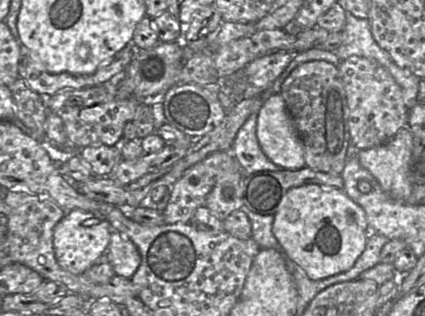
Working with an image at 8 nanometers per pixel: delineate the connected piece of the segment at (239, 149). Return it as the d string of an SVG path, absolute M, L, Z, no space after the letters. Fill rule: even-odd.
M253 112L238 130L231 150L242 167L244 175L260 171L279 171L282 168L274 164L262 151L256 135L257 114Z

